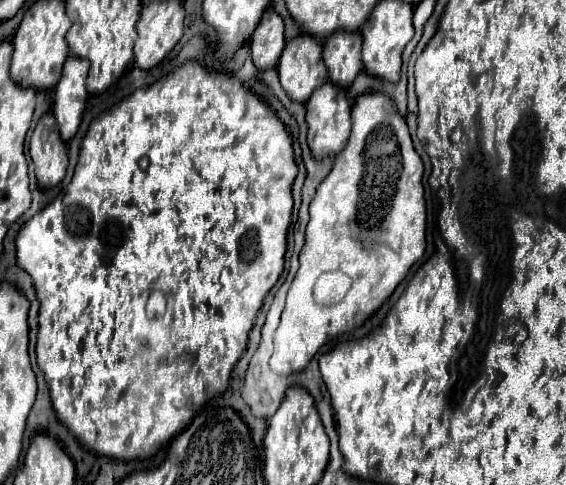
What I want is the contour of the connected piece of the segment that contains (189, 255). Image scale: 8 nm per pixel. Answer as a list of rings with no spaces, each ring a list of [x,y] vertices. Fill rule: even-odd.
[[[196,59],[186,61],[184,65],[180,65],[180,69],[174,69],[150,87],[134,91],[112,111],[96,117],[90,123],[80,147],[74,177],[66,187],[66,193],[38,211],[16,235],[18,265],[32,277],[36,295],[40,299],[40,331],[36,347],[38,367],[44,371],[56,417],[82,441],[82,445],[94,449],[100,455],[122,461],[152,457],[192,421],[198,407],[226,391],[232,367],[246,349],[254,317],[260,311],[264,297],[284,271],[286,237],[292,221],[292,185],[296,175],[298,167],[294,163],[292,137],[278,115],[258,95],[246,89],[234,75],[208,71]],[[140,157],[150,159],[146,171],[138,167]],[[124,207],[132,209],[132,213],[124,213]],[[156,287],[166,293],[168,305],[164,315],[148,317],[146,301]]]

